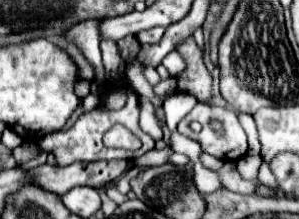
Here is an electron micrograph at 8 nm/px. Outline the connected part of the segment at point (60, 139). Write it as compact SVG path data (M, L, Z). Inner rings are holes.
M129 89L127 107L123 107L123 109L119 109L119 111L99 111L99 109L93 109L93 111L81 115L81 117L77 119L77 123L75 123L71 129L67 129L67 131L55 131L55 133L51 133L51 135L45 135L43 141L39 143L39 147L41 147L43 151L53 153L59 165L69 165L69 163L75 163L75 161L101 161L101 159L137 159L137 157L141 157L143 153L147 153L149 149L155 147L155 141L153 141L147 133L141 131L139 116L139 95L137 95L133 89ZM113 123L121 123L121 125L125 125L127 129L131 129L131 133L135 133L135 135L141 139L143 147L141 147L139 151L107 149L101 139L103 139L103 133L105 133Z

